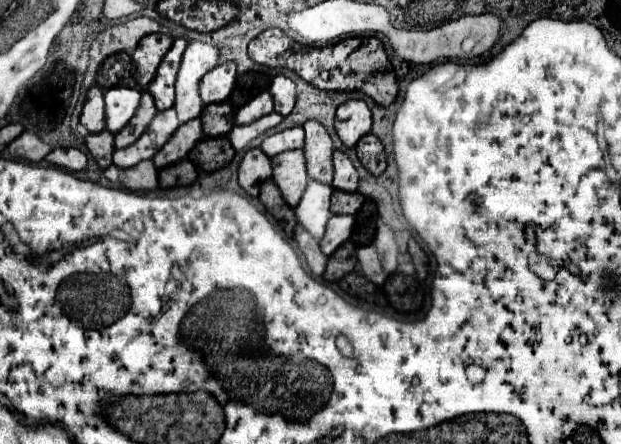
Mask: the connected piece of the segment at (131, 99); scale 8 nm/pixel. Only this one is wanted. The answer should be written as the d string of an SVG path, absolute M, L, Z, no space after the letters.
M118 87L106 91L104 97L106 97L106 129L110 133L118 133L134 117L142 95L136 89Z

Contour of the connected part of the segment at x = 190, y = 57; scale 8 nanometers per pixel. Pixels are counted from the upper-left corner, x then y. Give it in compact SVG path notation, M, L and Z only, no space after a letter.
M190 41L176 79L176 105L182 123L200 117L204 103L200 99L200 79L218 65L218 49L202 41Z

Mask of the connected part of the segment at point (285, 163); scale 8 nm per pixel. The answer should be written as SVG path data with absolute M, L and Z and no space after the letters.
M302 151L294 153L282 153L278 157L272 157L272 179L282 191L282 197L286 203L294 209L308 185L308 173L306 173L306 161Z

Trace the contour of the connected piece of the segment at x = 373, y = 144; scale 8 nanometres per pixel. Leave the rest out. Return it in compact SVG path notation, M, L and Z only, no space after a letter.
M368 133L366 137L362 137L362 141L358 141L358 145L356 145L356 151L358 151L360 161L364 163L364 167L370 173L374 173L374 175L384 173L384 169L386 169L386 153L384 153L382 141L374 133Z

